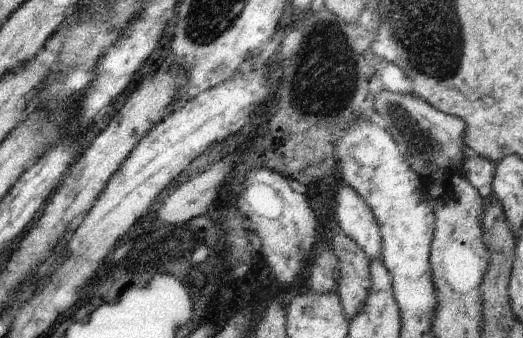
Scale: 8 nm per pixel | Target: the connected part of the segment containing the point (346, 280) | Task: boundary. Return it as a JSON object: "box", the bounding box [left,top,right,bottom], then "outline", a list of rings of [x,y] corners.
{"box":[330,232,369,320],"outline":[[[342,232],[331,236],[330,251],[339,262],[335,291],[345,320],[351,320],[369,292],[369,259],[351,238]]]}

